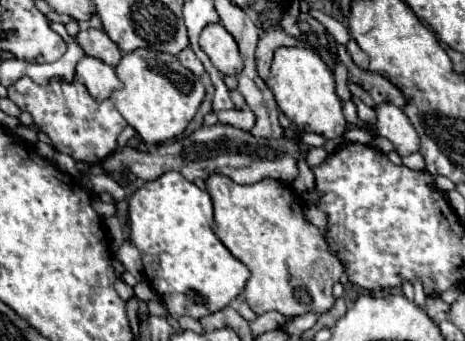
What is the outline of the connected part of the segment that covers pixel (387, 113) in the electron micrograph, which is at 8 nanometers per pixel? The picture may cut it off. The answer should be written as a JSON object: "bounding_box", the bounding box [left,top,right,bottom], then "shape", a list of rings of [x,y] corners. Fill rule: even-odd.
{"bounding_box":[376,103,420,157],"shape":[[[392,103],[376,105],[376,127],[378,135],[386,137],[394,143],[394,149],[400,157],[418,151],[420,139],[410,121],[406,119],[404,111]]]}

